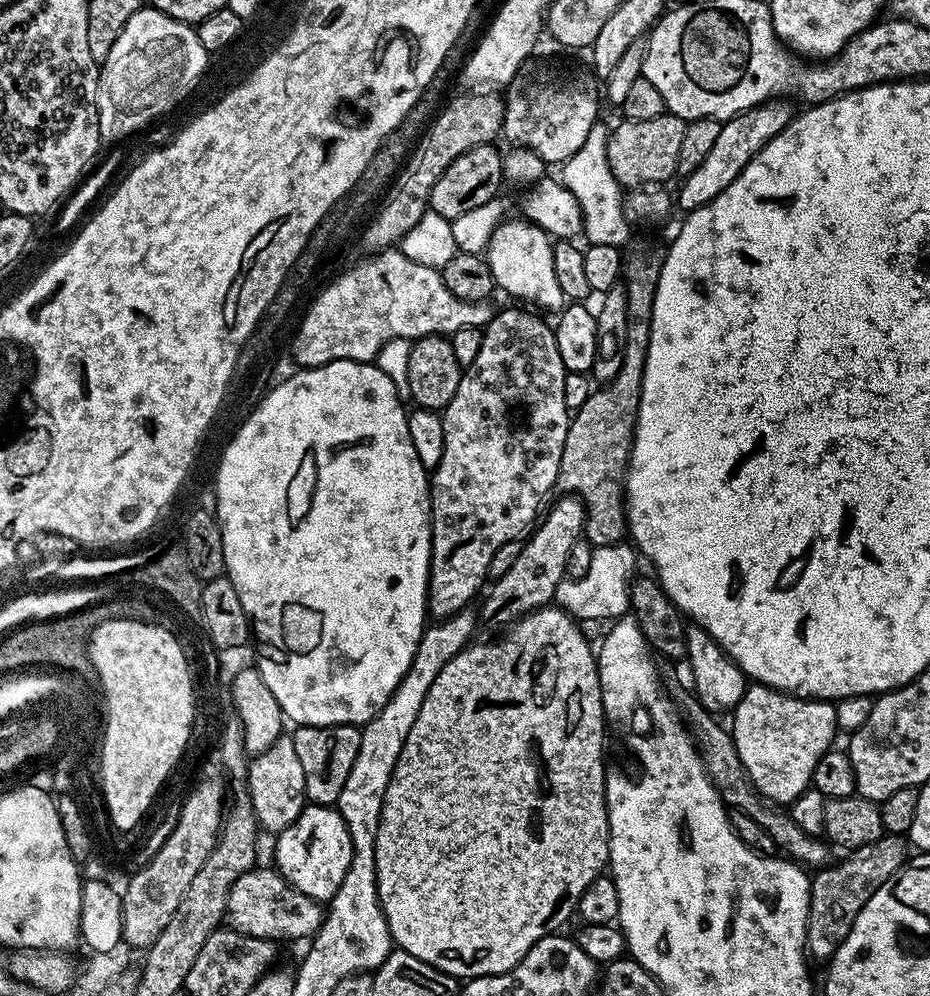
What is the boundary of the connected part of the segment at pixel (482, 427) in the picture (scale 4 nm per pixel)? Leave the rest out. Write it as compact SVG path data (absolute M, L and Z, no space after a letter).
M508 308L493 315L492 321L483 329L478 358L474 358L469 368L463 369L458 394L454 394L442 409L442 462L438 462L430 476L432 561L428 567L428 616L436 620L458 614L473 603L471 600L476 595L481 595L489 579L492 559L499 554L500 548L506 547L511 540L519 541L537 523L548 491L551 493L556 487L570 419L564 397L566 373L562 354L558 354L553 325L539 320L535 311L524 311L528 312Z

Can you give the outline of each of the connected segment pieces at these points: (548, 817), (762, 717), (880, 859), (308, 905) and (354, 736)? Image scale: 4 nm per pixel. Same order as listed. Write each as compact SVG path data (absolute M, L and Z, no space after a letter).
M545 606L536 609L515 621L507 629L508 637L497 644L469 643L446 666L442 666L442 674L434 678L434 686L426 694L426 702L422 702L422 710L418 710L418 718L414 718L414 727L410 734L406 734L406 742L402 746L402 754L398 754L398 762L394 766L394 774L386 786L386 794L382 802L382 814L378 822L378 838L374 858L376 859L376 885L378 886L378 898L384 911L384 917L388 923L388 929L392 935L392 943L399 951L409 952L414 958L426 962L432 968L442 970L448 976L457 978L475 978L478 976L497 976L503 972L509 972L518 961L527 954L530 946L534 946L543 936L551 936L559 933L560 928L577 911L582 894L594 878L605 871L608 862L608 803L604 797L604 782L606 779L606 767L604 768L604 728L606 729L606 717L604 703L600 700L600 675L596 669L596 652L589 640L580 632L580 625L573 617L569 616L559 606Z
M755 682L749 683L731 716L732 741L738 750L738 758L742 758L742 766L746 766L750 782L767 800L773 800L781 806L792 805L810 787L814 766L818 766L818 758L830 751L833 747L832 739L838 736L835 703L789 696L786 692L779 692L776 688L767 688L764 684Z
M885 834L878 842L870 842L861 848L853 848L845 860L837 859L826 868L821 868L811 877L810 906L808 907L807 951L821 962L827 961L846 938L854 918L870 902L874 890L882 886L899 868L903 868L910 856L910 848L901 837Z
M257 866L242 874L234 886L230 886L226 920L235 931L273 942L280 940L304 940L316 935L324 920L325 909L321 901L312 900L302 890L290 886L275 867Z
M301 724L291 729L294 750L302 765L302 774L306 778L305 797L313 804L335 805L342 794L342 786L346 786L346 778L350 778L350 770L354 770L354 758L358 758L361 729L354 724L335 724L329 728L319 728L309 724Z

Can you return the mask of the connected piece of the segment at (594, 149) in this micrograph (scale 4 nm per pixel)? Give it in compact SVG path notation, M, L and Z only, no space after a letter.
M597 120L587 134L585 142L561 167L561 183L565 184L583 212L584 238L594 245L614 245L623 247L632 238L630 224L626 218L628 212L624 201L624 192L610 170L608 158L609 125Z

